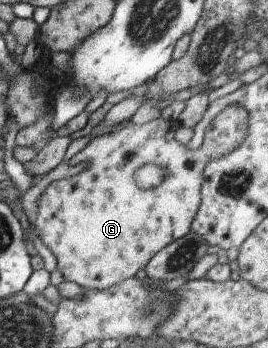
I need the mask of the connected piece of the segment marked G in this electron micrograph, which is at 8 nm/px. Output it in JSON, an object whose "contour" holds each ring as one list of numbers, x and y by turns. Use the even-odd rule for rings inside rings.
{"contour":[[238,103,224,107,206,127,203,143,197,150,189,150,174,139,178,123,170,119,158,117,141,125,124,122,92,139,84,149,69,158,70,166,86,166,69,178,54,178,44,188,32,222,36,236,56,259,55,267,63,280,88,291,110,289,143,269,155,252,188,233,201,202,203,168,212,158,222,157,239,148,249,130,248,115,248,111],[143,164,159,166,164,173,158,186,145,191,139,189,133,179,134,171]]}

